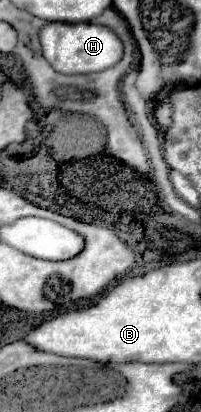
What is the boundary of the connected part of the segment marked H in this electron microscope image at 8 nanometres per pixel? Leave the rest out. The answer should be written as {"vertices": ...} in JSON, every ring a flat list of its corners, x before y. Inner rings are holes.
{"vertices":[[52,22,52,24,46,24,40,30,40,42,42,42,44,58,60,74,100,72,104,68,112,68,124,56,124,44,120,42,120,38,116,38,116,34,112,34,112,30,108,30,106,26,90,24,90,22,74,22,74,24]]}

